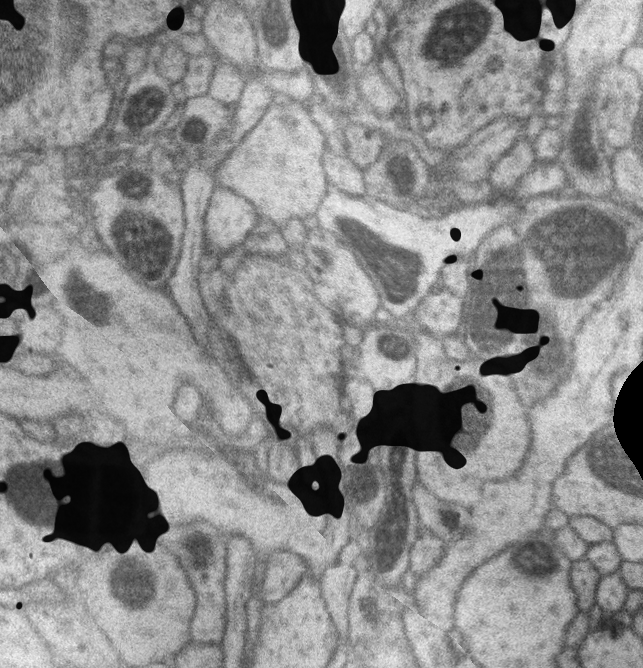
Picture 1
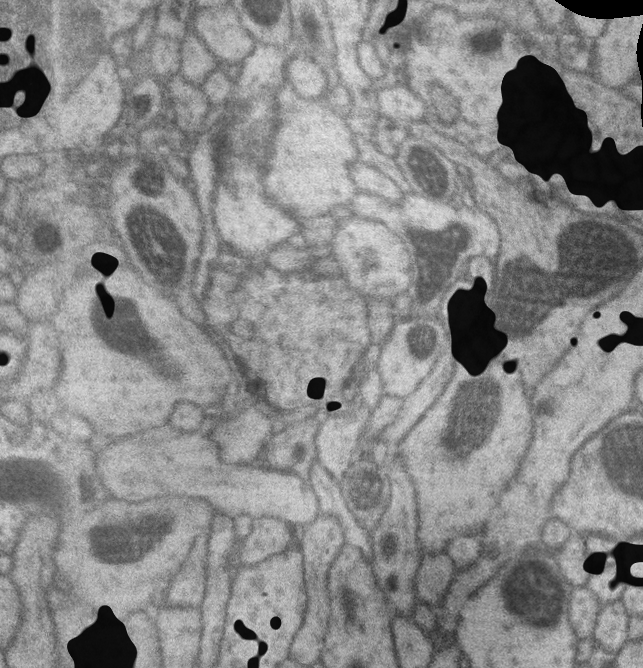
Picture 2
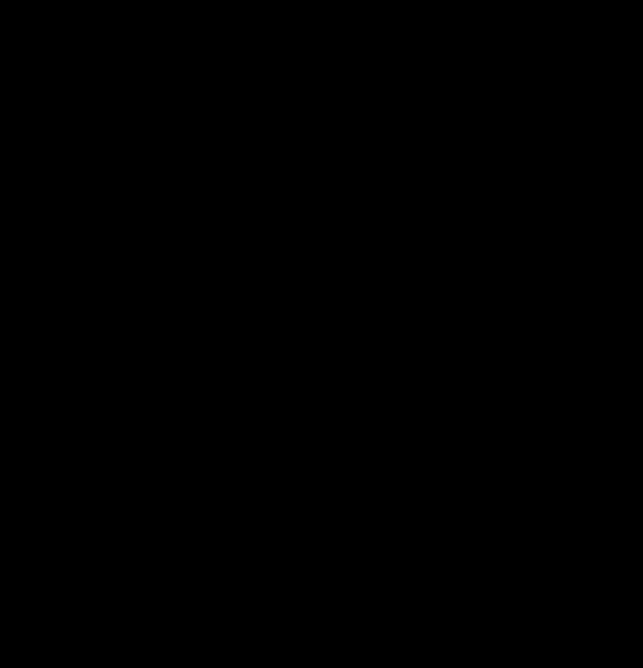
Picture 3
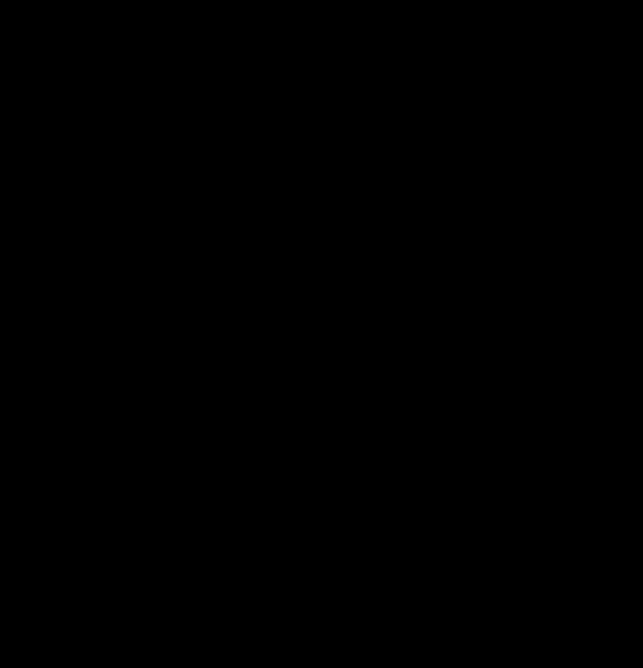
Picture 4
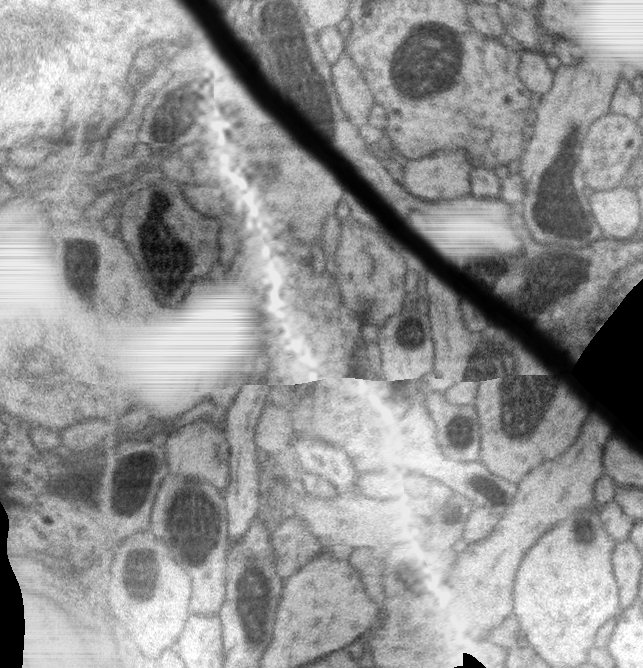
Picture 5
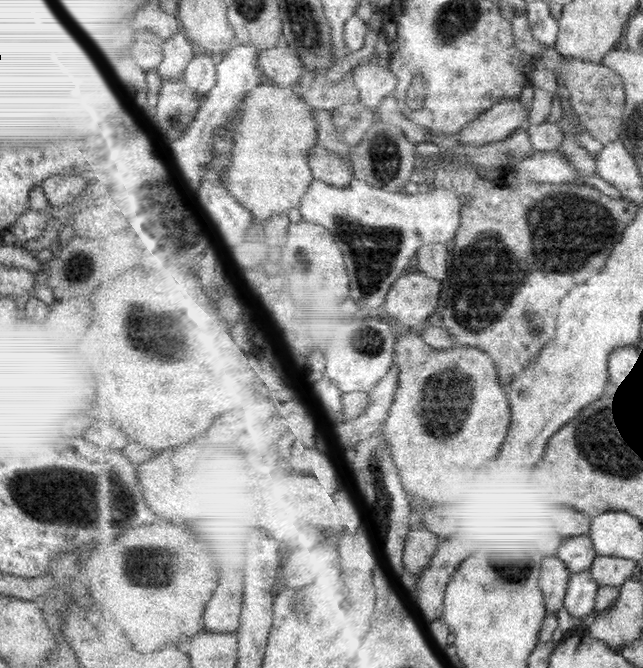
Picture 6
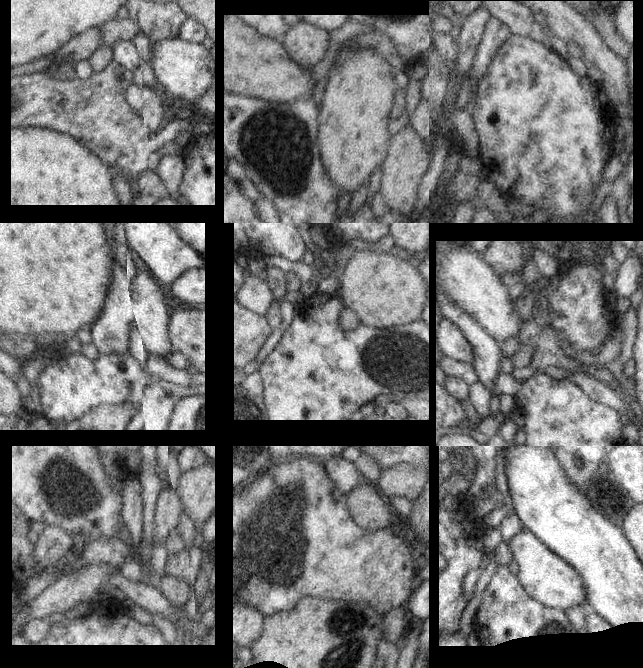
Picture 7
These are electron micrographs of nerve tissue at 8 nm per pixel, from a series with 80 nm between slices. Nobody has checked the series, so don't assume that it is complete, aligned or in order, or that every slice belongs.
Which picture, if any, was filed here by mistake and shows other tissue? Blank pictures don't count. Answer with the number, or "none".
7

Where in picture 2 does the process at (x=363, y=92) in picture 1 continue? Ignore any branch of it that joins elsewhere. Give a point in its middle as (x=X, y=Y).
(x=403, y=106)

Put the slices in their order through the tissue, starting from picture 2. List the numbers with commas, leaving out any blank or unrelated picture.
2, 6, 1, 5

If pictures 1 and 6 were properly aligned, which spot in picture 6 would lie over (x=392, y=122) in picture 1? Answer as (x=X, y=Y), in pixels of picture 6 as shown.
(x=381, y=107)

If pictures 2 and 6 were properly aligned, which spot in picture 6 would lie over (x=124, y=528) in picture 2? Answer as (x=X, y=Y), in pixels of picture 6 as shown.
(x=153, y=549)

